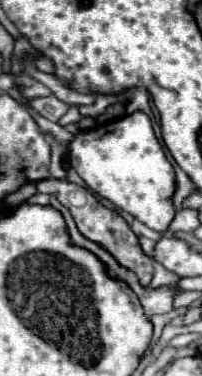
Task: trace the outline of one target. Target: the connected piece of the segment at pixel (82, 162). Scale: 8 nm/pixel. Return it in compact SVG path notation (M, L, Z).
M135 111L123 119L99 123L91 131L79 131L69 143L71 165L91 191L131 213L153 231L167 231L175 217L175 171L167 161L145 113Z

